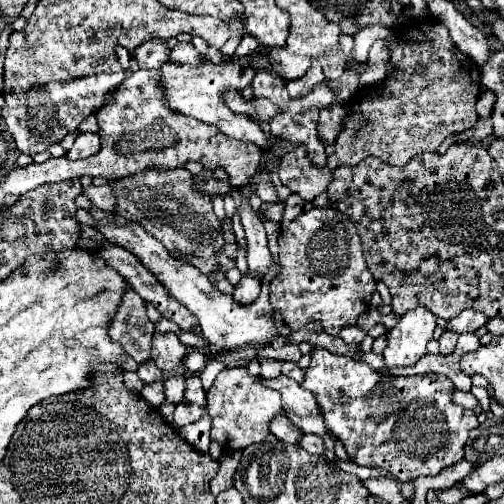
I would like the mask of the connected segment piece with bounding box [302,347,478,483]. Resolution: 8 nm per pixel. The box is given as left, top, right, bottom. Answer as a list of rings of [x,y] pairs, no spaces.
[[[322,347],[312,349],[312,361],[306,369],[302,387],[314,393],[318,407],[324,415],[328,431],[340,439],[352,463],[380,469],[396,477],[398,481],[414,481],[424,475],[438,475],[442,469],[452,467],[464,457],[464,445],[472,429],[478,427],[478,417],[452,401],[454,384],[445,375],[426,373],[414,377],[390,377],[374,371],[370,365],[356,361],[352,357],[334,355]]]

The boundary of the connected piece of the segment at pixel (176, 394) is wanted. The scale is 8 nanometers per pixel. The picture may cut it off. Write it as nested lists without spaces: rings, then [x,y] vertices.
[[[168,377],[164,381],[166,387],[166,399],[172,403],[182,401],[182,393],[184,393],[184,377]]]

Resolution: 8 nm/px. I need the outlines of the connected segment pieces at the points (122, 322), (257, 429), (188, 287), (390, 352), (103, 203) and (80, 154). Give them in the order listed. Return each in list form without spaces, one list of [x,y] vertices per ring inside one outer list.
[[[128,289],[124,293],[122,305],[112,319],[108,333],[126,349],[126,353],[134,357],[136,363],[150,361],[154,323],[146,315],[144,299],[134,289]]]
[[[224,369],[208,391],[208,411],[212,417],[210,437],[226,451],[238,451],[252,443],[260,443],[268,435],[272,417],[282,413],[282,397],[278,391],[266,389],[260,379],[248,375],[246,369]]]
[[[110,215],[106,219],[98,219],[94,223],[94,229],[100,231],[110,243],[120,245],[120,247],[128,249],[130,253],[134,253],[140,259],[140,263],[166,287],[166,291],[172,297],[176,297],[182,305],[186,305],[198,317],[200,327],[202,327],[202,335],[206,337],[208,347],[214,353],[214,351],[232,349],[232,347],[238,347],[238,345],[244,345],[244,343],[258,343],[258,345],[262,345],[266,341],[274,341],[276,335],[280,333],[280,329],[276,329],[276,325],[272,321],[272,305],[269,303],[269,284],[275,277],[280,265],[278,235],[281,227],[279,223],[274,221],[262,218],[261,220],[267,233],[269,250],[277,267],[271,269],[265,276],[261,285],[260,297],[252,305],[246,305],[246,307],[238,305],[232,295],[218,293],[218,289],[214,289],[210,279],[206,275],[202,275],[196,267],[192,267],[190,263],[182,263],[182,261],[174,259],[158,239],[154,239],[152,235],[148,235],[144,231],[142,225],[138,225],[134,221],[128,221],[128,219],[120,217],[120,215]]]
[[[424,305],[400,317],[398,325],[388,331],[388,347],[384,349],[386,367],[416,365],[426,355],[426,345],[436,329],[436,315]]]
[[[90,185],[84,189],[84,195],[98,207],[98,209],[104,209],[104,211],[114,211],[114,195],[112,195],[112,189],[110,185]]]
[[[78,133],[72,149],[66,153],[68,159],[86,159],[90,155],[96,155],[100,149],[100,137],[96,133]]]

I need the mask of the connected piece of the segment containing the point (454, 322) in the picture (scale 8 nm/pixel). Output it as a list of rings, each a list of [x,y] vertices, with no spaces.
[[[466,309],[458,317],[448,321],[448,329],[456,331],[456,333],[468,333],[468,331],[474,333],[476,329],[484,327],[486,323],[488,323],[488,317],[484,313],[478,313],[474,309]]]

